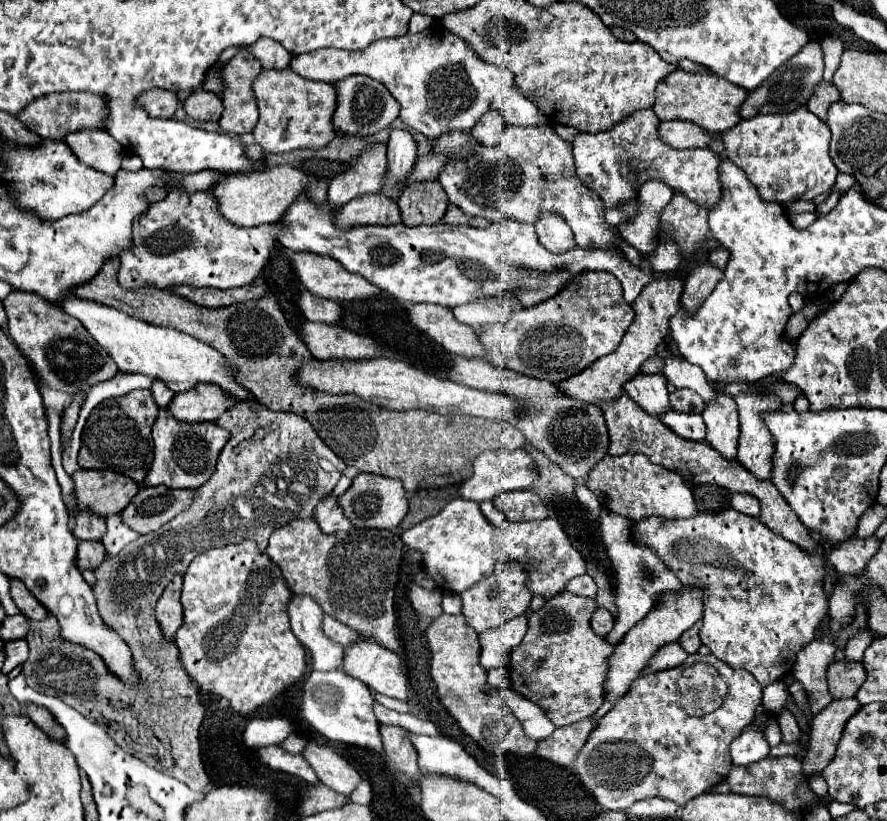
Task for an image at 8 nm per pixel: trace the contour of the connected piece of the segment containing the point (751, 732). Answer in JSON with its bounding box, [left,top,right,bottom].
[730,706,770,766]

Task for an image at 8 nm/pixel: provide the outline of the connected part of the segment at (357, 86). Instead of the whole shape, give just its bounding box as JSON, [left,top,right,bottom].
[334,76,400,136]

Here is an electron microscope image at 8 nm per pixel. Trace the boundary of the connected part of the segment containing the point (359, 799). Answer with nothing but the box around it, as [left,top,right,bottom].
[350,780,372,804]

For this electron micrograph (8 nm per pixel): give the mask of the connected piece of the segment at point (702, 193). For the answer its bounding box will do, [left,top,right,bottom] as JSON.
[572,110,720,208]

